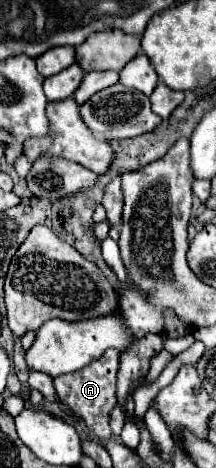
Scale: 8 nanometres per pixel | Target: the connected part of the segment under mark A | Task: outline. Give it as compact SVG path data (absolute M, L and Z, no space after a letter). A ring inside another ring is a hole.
M110 349L106 351L100 359L92 361L90 365L68 373L68 375L60 375L55 378L54 387L60 397L62 403L66 403L66 407L70 411L74 411L74 415L82 417L86 427L100 439L100 441L108 441L110 439L110 411L116 407L116 373L118 373L118 351Z

